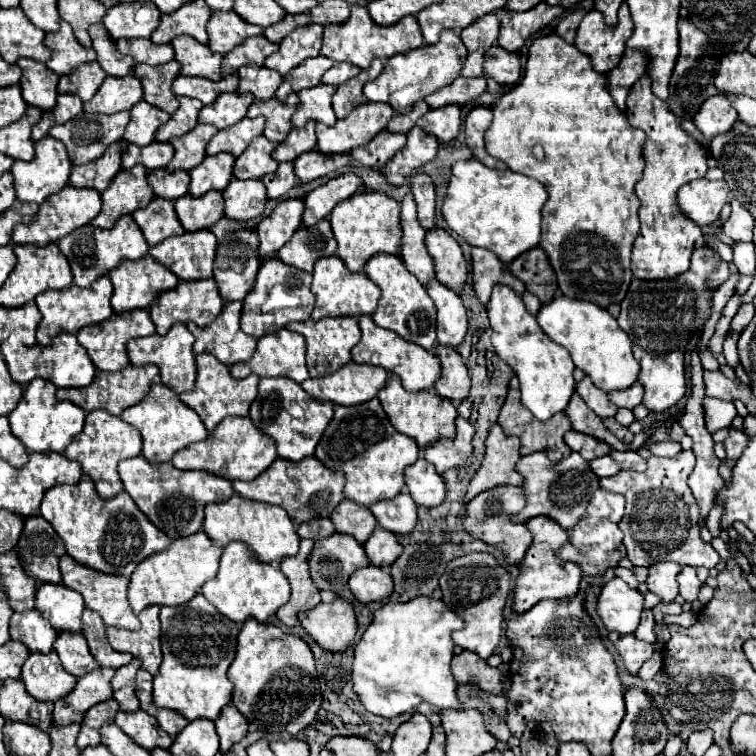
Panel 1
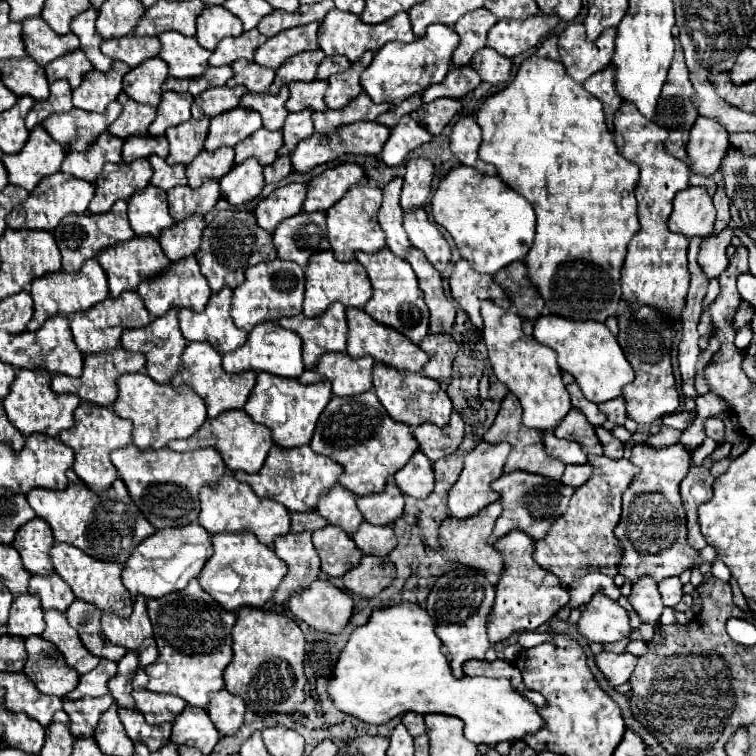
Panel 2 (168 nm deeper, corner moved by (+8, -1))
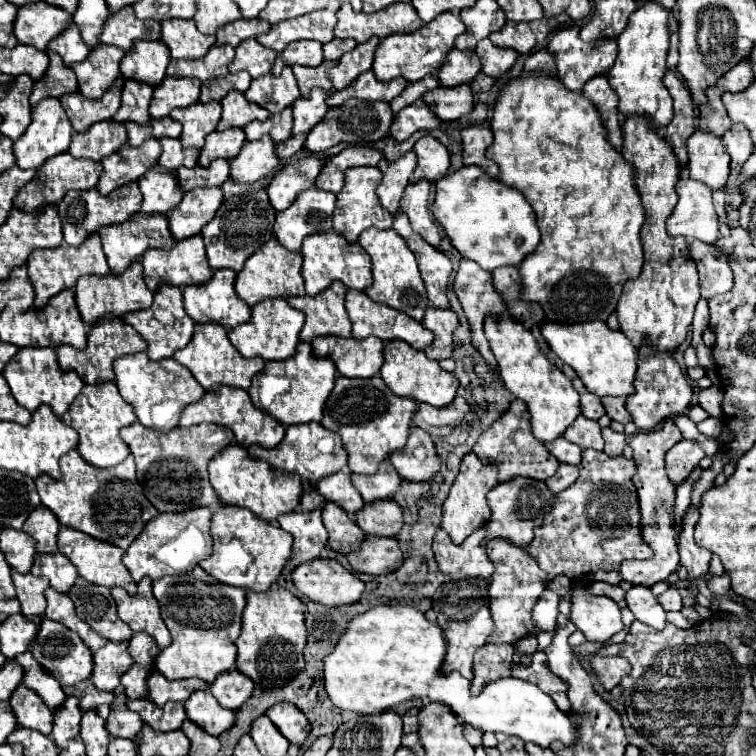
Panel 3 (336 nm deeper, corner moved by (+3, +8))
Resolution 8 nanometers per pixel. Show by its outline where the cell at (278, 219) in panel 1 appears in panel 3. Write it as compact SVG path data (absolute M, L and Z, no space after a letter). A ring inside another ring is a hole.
M302 157L286 163L268 185L270 203L274 205L274 209L288 209L300 191L306 191L314 185L320 169L322 161L318 157Z

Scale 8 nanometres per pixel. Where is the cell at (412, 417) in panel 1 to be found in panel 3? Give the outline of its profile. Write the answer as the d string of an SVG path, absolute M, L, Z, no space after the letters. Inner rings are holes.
M402 339L384 341L384 365L380 369L380 375L396 395L414 397L420 403L428 403L434 407L450 405L458 389L458 379L452 373L444 371L438 361L428 359L424 351L416 351Z

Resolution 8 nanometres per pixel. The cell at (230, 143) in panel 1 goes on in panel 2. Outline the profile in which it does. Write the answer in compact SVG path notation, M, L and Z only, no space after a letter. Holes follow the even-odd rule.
M233 108L211 120L205 150L217 150L223 146L233 148L237 142L245 140L259 128L261 128L261 116L257 116L257 112L245 108Z

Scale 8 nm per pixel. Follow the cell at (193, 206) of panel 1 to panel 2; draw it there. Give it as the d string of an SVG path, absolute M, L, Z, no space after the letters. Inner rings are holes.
M205 180L205 184L199 186L197 190L189 186L173 188L167 192L169 214L173 216L175 222L181 222L193 214L205 216L207 212L213 210L219 198L221 198L221 192L219 192L217 180Z

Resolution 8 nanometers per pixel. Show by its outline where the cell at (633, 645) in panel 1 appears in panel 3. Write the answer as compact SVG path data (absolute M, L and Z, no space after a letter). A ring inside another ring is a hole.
M596 655L592 659L592 669L594 669L598 681L604 685L604 689L610 691L620 683L620 679L626 673L630 673L630 663L620 655L614 655L614 657Z

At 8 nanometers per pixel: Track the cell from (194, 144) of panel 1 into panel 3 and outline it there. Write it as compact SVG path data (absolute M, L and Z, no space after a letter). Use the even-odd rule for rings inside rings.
M194 103L186 109L174 109L170 117L182 123L182 145L200 149L206 135L212 133L220 121L220 103Z

